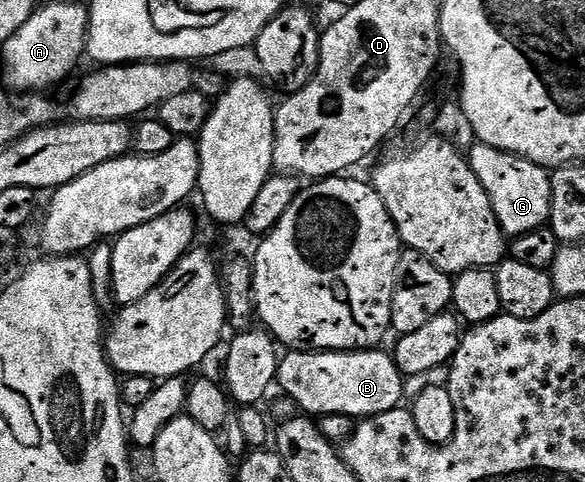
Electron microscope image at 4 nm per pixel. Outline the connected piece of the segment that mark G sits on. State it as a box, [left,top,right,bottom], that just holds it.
[467,142,551,237]

